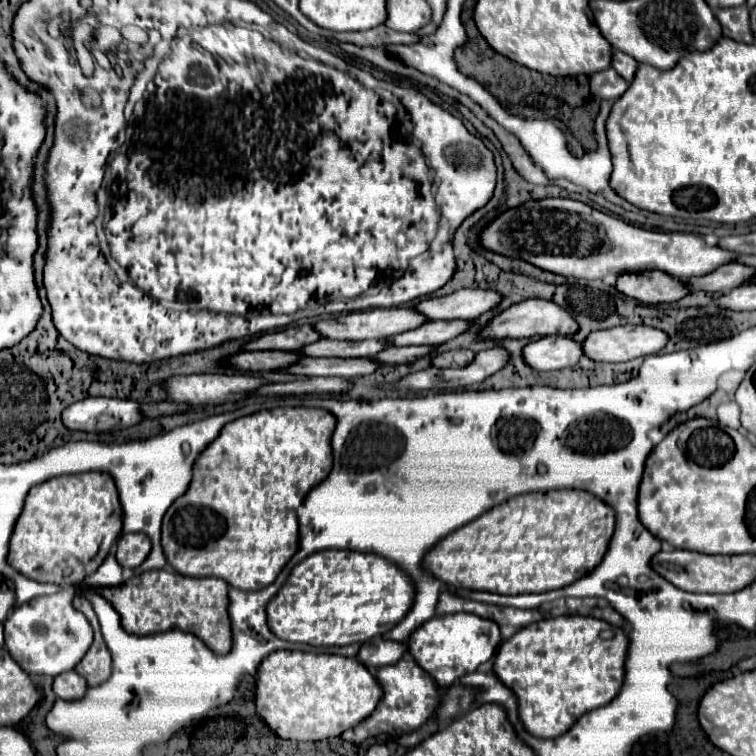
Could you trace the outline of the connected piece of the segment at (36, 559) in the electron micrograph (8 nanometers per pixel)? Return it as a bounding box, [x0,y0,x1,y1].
[7,471,121,585]

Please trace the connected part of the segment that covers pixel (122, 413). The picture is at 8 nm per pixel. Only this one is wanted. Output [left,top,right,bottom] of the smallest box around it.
[63,397,143,433]

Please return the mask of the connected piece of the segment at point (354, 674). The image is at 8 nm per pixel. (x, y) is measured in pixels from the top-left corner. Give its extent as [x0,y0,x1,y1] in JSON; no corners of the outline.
[257,651,379,741]

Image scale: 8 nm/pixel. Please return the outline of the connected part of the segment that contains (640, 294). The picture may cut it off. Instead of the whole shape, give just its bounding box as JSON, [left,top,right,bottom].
[615,271,689,305]

